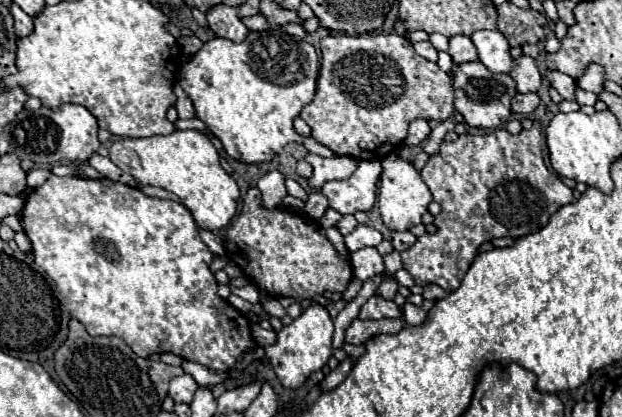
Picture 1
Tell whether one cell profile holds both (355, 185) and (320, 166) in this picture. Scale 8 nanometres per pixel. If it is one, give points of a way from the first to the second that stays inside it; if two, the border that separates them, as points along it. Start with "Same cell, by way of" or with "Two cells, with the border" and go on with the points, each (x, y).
Two cells, with the border (321, 190), (321, 187), (323, 187), (323, 185), (327, 183), (327, 181), (348, 179), (357, 170), (360, 160)

